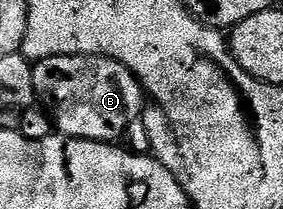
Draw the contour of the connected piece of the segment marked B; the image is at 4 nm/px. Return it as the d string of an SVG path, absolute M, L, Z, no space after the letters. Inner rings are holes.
M77 53L49 57L37 62L34 65L34 96L50 112L50 116L54 119L55 130L61 136L71 139L117 142L125 138L126 128L139 120L144 113L142 82L136 79L132 71L128 71L128 67L110 57L85 57Z

